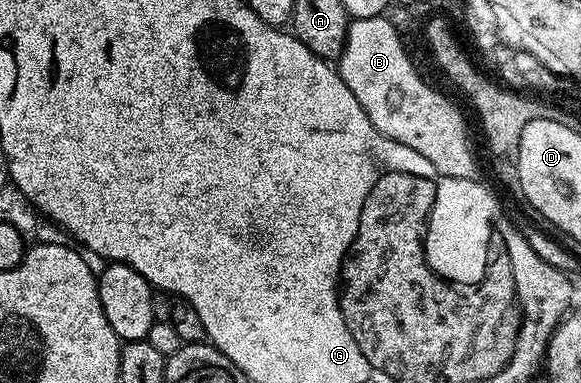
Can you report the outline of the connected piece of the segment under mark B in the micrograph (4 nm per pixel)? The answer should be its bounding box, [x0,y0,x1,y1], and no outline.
[337,17,475,178]

